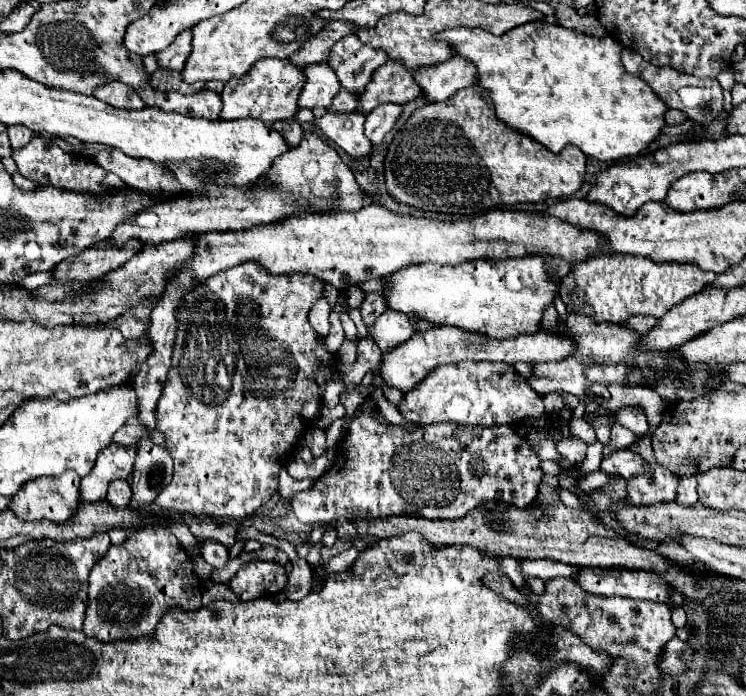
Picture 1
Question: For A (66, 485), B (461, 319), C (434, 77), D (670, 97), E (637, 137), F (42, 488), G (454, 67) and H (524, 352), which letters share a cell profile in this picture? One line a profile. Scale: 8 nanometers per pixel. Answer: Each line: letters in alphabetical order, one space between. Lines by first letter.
A F
B
C G
D
E
H

